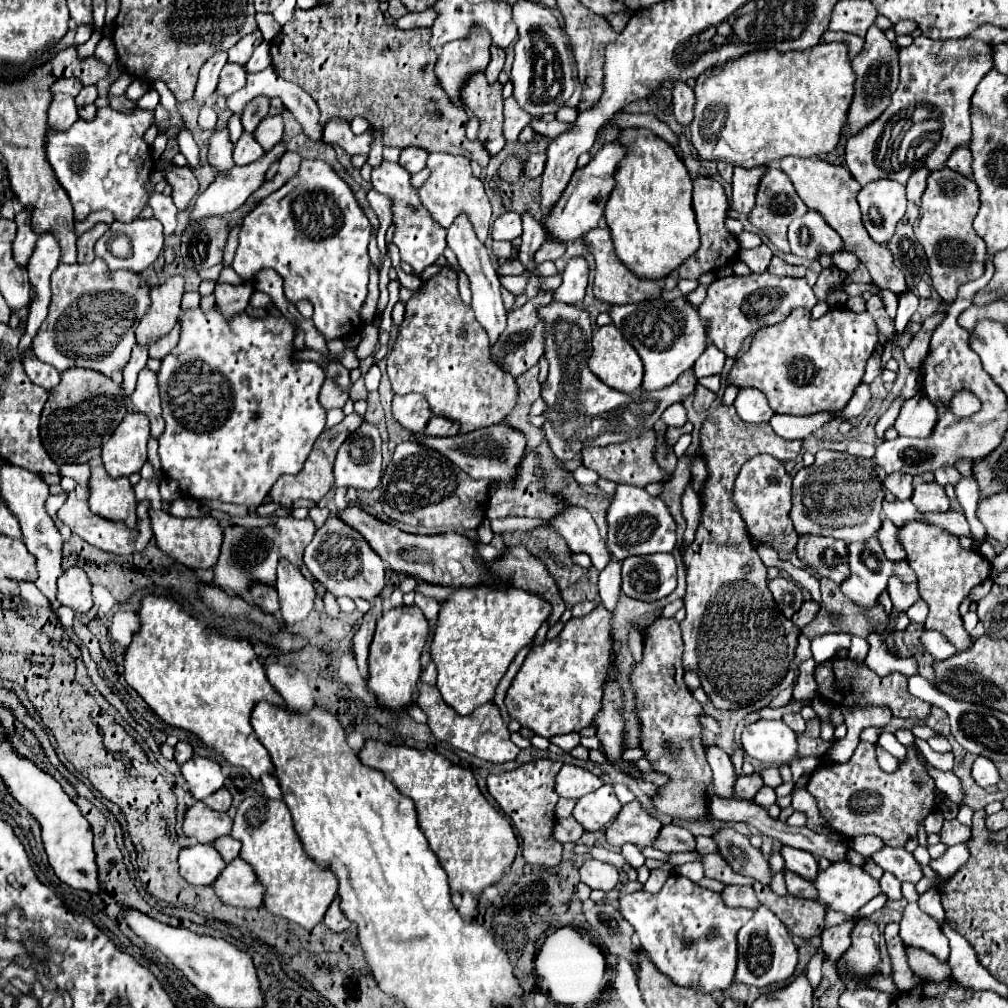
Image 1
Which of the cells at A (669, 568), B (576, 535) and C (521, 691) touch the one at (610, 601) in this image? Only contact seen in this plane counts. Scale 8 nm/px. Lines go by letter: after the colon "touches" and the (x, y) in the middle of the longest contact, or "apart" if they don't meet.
A: touches (621, 577)
B: touches (606, 565)
C: touches (605, 608)

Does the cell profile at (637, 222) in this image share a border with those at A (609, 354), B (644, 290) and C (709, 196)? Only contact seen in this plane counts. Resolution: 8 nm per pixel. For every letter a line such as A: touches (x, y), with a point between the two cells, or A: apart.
A: apart
B: touches (625, 264)
C: touches (695, 223)

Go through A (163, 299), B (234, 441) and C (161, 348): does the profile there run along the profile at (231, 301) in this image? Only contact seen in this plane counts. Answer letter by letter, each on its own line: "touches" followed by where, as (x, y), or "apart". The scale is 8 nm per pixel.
A: apart
B: touches (223, 312)
C: apart

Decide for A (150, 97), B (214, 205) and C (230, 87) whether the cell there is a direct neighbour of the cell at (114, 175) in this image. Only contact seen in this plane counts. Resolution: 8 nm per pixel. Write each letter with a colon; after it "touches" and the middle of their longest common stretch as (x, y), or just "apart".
A: touches (145, 108)
B: apart
C: apart

